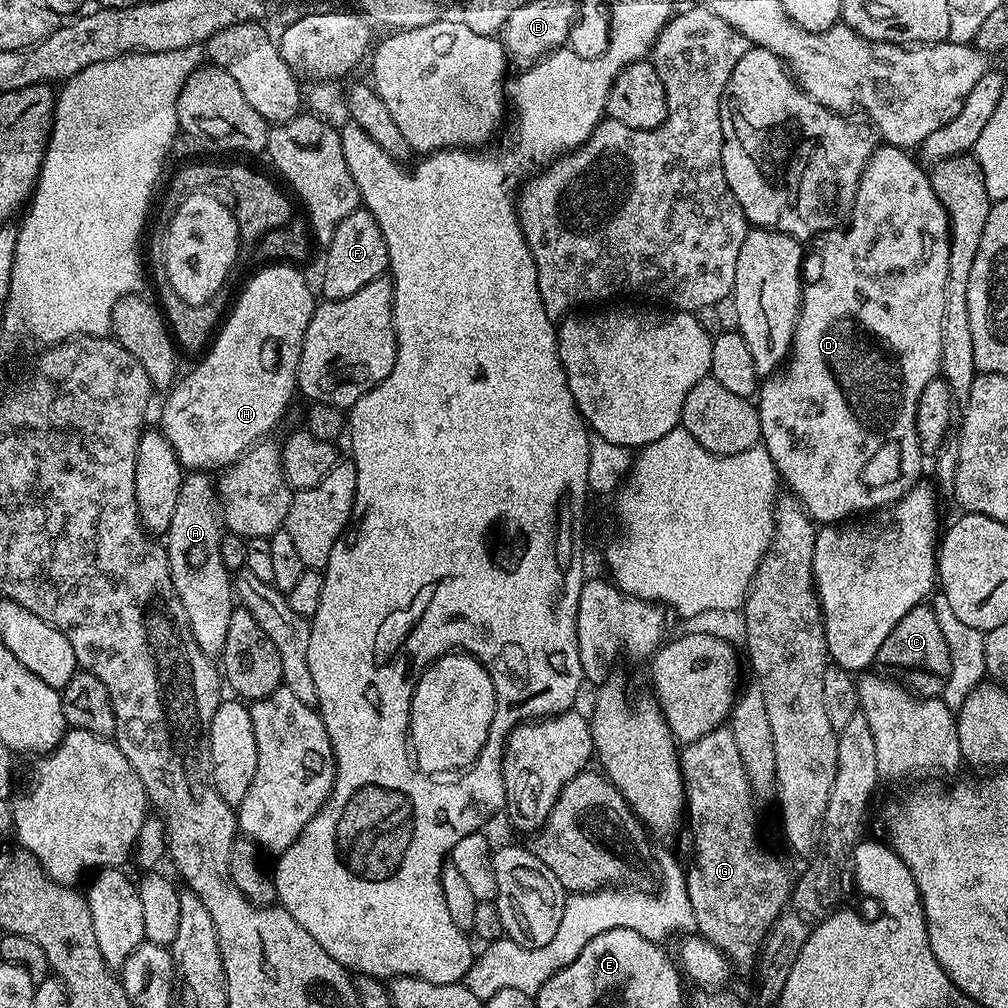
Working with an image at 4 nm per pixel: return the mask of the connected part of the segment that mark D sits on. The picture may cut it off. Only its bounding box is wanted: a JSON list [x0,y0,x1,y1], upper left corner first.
[755,143,950,526]

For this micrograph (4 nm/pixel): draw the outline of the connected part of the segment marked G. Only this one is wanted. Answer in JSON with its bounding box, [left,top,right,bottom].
[680,726,790,972]

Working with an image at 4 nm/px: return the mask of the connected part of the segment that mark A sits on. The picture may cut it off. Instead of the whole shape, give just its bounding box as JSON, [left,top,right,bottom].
[166,470,234,658]

